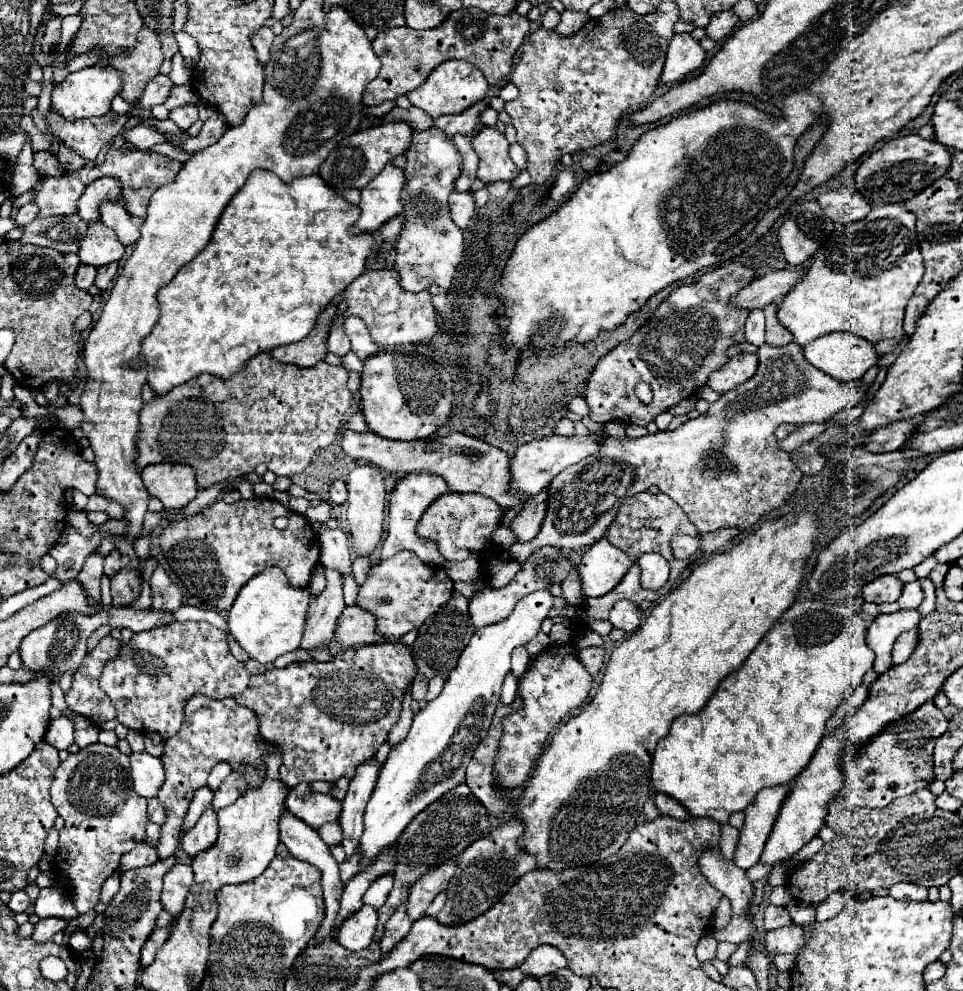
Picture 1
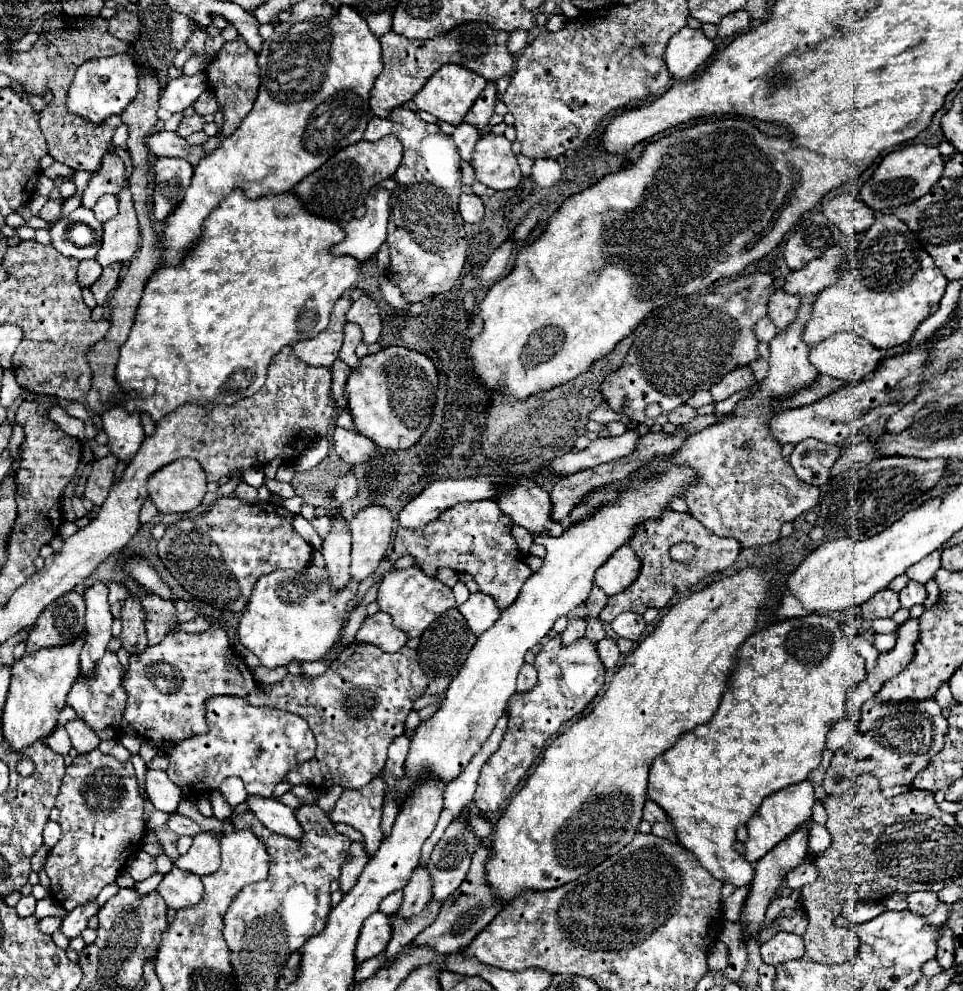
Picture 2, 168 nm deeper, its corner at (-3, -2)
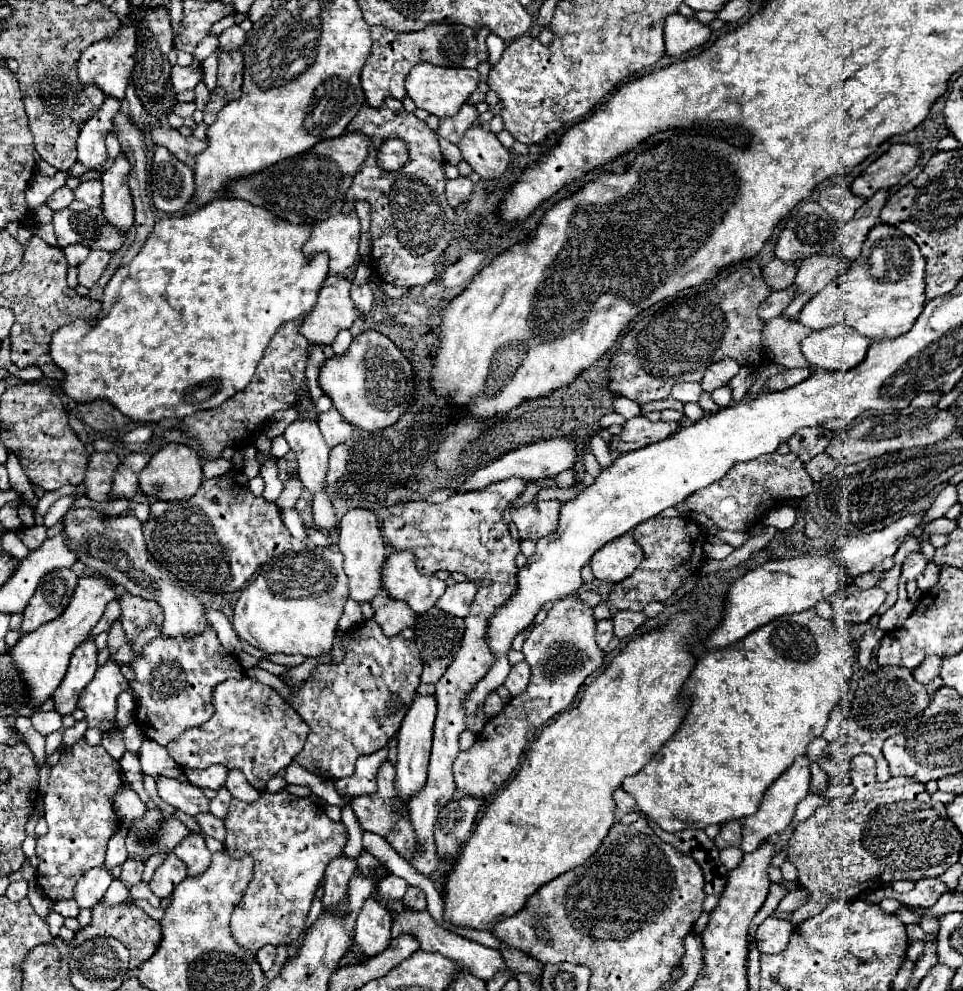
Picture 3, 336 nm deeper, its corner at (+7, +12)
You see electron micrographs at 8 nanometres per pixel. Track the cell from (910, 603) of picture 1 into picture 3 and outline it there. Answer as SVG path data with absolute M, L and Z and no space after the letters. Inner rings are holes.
M912 553L906 557L904 565L902 565L902 575L900 579L902 581L910 581L910 579L918 579L922 573L924 573L924 567L926 567L926 559L922 553Z

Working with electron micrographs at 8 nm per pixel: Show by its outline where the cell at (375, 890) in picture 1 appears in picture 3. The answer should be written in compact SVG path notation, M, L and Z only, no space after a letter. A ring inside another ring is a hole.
M388 873L384 877L384 881L378 881L378 897L382 901L390 901L390 899L400 901L404 897L406 889L408 889L408 883L404 879L392 875L392 873Z

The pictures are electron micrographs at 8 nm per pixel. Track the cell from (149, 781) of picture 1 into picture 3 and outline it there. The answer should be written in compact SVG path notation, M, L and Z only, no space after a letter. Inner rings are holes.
M160 775L160 777L156 777L156 789L158 789L158 795L166 803L170 803L172 807L176 807L188 815L208 811L208 801L206 801L200 787L184 785L178 779L170 779L170 777Z

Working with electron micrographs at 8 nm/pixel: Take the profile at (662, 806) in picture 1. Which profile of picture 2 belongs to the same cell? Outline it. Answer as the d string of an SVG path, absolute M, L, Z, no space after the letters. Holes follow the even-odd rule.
M646 801L644 803L644 815L642 819L646 819L648 823L656 823L656 821L666 821L666 813L654 803L654 801Z

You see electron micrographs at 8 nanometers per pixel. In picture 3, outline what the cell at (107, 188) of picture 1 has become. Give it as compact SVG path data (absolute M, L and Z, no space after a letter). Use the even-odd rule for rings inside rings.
M106 97L102 109L94 113L92 119L80 131L78 137L78 161L90 169L100 171L100 167L108 161L108 151L104 145L106 133L112 131L112 119L120 109L120 101L114 97Z

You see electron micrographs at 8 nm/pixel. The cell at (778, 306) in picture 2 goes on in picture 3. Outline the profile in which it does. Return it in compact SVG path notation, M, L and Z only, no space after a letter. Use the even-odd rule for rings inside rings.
M774 259L762 269L762 275L772 291L782 291L794 283L796 267L794 263L784 263L780 259Z

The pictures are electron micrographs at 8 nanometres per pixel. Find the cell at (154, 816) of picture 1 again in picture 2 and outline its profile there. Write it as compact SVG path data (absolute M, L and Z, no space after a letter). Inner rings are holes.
M172 813L166 827L172 829L174 833L178 833L178 835L190 835L190 837L196 837L198 833L202 833L202 829L198 827L196 821L192 821L192 819L188 819L180 813Z

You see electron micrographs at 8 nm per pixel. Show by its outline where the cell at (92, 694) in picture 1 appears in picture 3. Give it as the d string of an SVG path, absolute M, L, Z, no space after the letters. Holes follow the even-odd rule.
M114 659L98 667L94 679L78 697L78 709L86 713L88 727L110 731L116 727L116 697L126 691L128 681Z

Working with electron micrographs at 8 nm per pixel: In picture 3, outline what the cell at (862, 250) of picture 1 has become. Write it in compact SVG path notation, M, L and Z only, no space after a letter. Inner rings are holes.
M878 223L868 233L858 259L804 305L798 321L810 329L848 325L872 341L898 337L924 309L924 275L926 259L918 245L892 225Z

